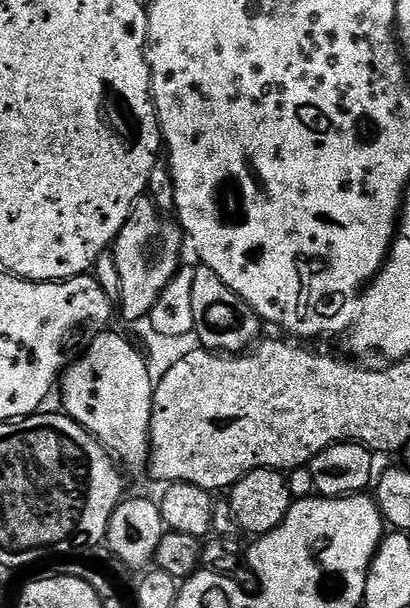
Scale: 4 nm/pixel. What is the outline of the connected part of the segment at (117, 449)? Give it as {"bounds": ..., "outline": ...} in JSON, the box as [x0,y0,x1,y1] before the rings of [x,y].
{"bounds":[61,333,155,467],"outline":[[[96,333],[95,339],[88,344],[83,358],[77,359],[76,362],[74,359],[66,367],[61,378],[64,406],[62,409],[78,426],[85,427],[116,463],[124,467],[125,465],[146,467],[151,456],[151,409],[155,388],[150,382],[146,357],[140,351],[138,354],[121,335],[111,333]]]}

